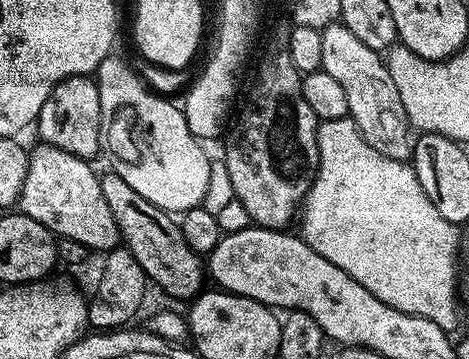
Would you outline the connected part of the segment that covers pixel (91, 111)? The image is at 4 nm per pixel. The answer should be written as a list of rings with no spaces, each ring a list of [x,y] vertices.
[[[72,76],[55,86],[43,102],[43,110],[39,110],[35,121],[35,129],[44,143],[55,146],[59,150],[67,150],[67,154],[75,154],[79,158],[92,161],[93,155],[103,148],[103,131],[101,129],[99,90],[96,79],[89,76]]]

